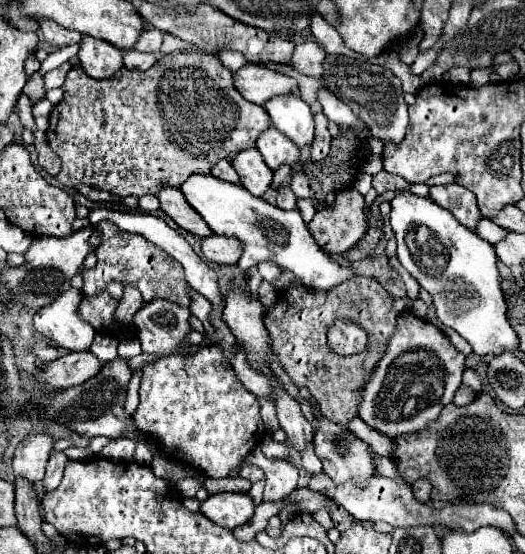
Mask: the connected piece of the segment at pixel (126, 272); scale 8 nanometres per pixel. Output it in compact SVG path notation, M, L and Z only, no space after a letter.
M101 222L97 230L101 234L99 248L95 250L97 264L95 268L89 268L89 270L81 268L85 296L99 294L101 290L105 290L107 282L119 280L123 286L135 284L141 290L145 304L153 302L155 298L171 298L173 302L179 302L179 306L187 306L187 308L191 306L193 300L189 296L189 286L183 276L183 266L179 266L179 262L175 262L169 254L163 254L163 250L159 250L155 244L147 242L139 234L123 232L115 228L115 224L111 222Z

